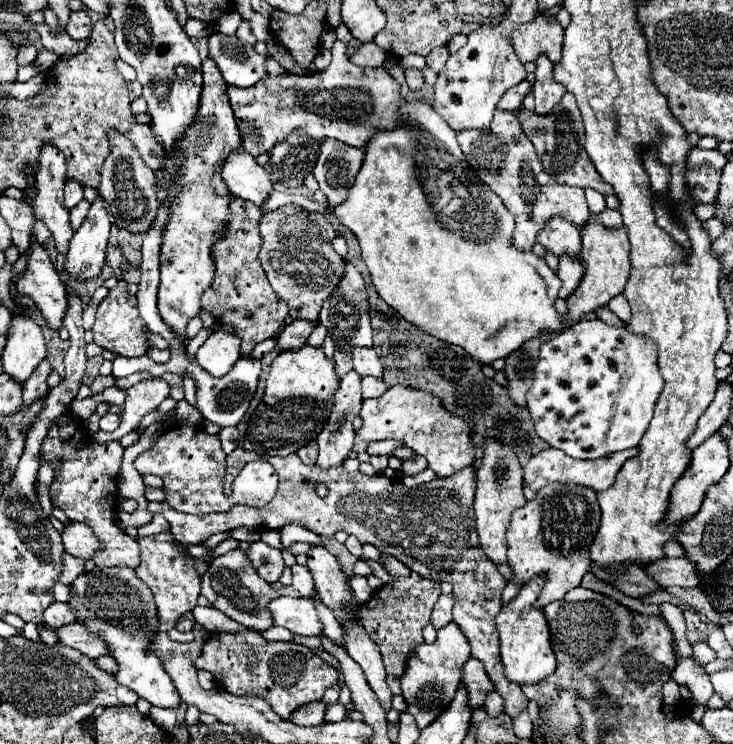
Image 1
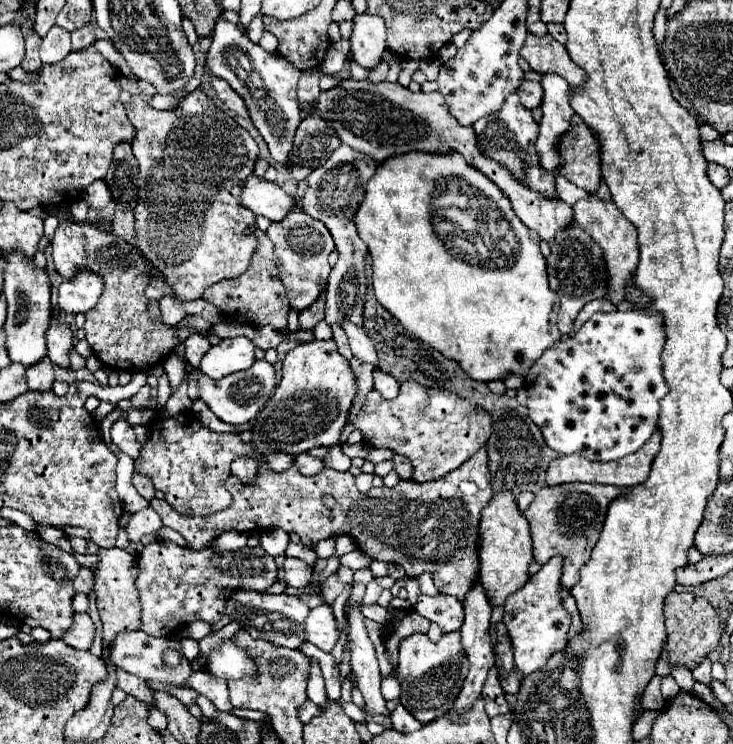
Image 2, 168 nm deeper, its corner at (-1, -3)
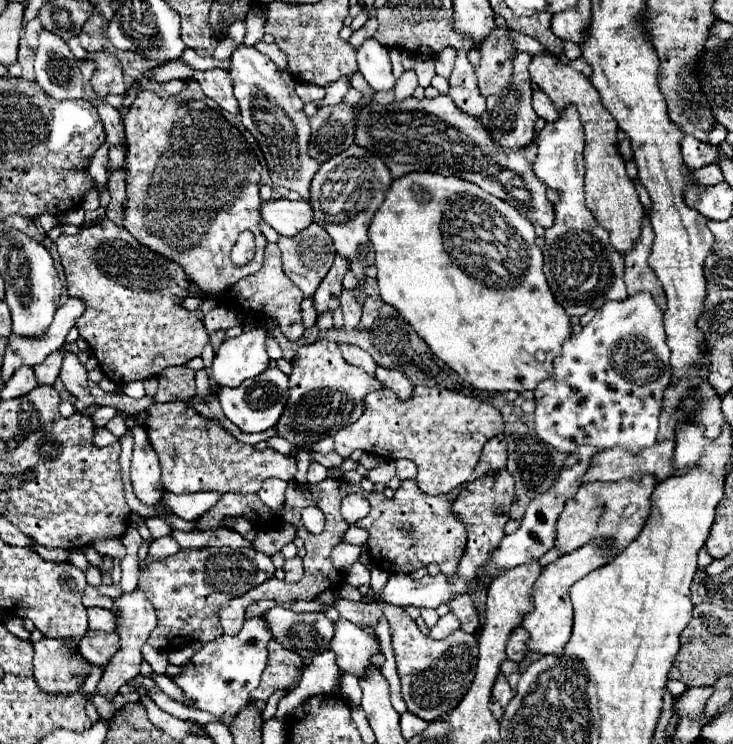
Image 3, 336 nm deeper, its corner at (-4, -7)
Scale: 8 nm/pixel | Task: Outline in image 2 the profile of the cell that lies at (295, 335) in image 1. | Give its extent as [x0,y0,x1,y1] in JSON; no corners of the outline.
[299,294,325,330]

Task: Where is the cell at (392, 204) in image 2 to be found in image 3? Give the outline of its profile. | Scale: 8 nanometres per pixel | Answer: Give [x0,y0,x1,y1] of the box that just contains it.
[368,172,572,392]

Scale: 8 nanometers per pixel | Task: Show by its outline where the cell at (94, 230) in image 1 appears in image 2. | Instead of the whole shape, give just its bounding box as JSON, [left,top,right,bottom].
[57,268,103,312]

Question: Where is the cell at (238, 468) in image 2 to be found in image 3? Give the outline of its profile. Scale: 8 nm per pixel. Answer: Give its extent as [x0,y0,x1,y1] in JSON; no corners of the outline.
[258,480,286,512]

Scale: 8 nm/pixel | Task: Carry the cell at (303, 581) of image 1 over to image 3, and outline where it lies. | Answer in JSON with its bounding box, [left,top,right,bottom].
[284,556,304,582]

